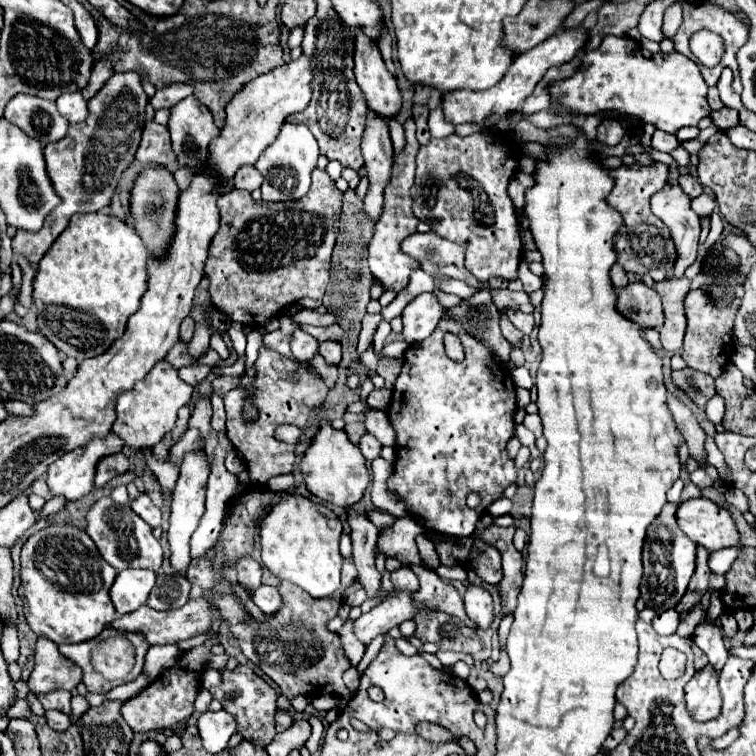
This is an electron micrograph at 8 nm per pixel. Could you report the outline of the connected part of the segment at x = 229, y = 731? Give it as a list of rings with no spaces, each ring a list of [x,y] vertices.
[[[223,710],[219,712],[203,712],[197,720],[199,736],[203,742],[203,748],[211,754],[223,752],[229,738],[235,734],[235,718]]]

